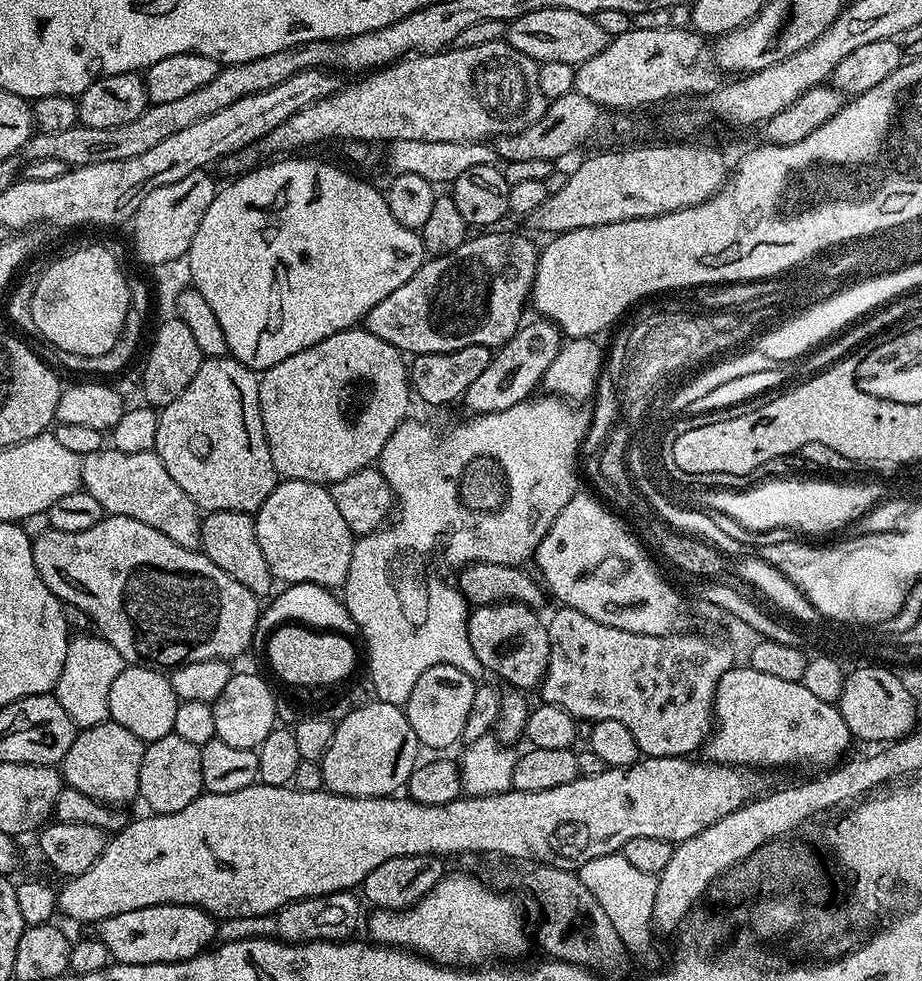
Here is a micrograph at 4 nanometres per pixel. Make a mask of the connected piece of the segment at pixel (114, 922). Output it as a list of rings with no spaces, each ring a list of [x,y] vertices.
[[[163,904],[162,906],[146,906],[142,910],[130,910],[122,914],[114,914],[114,918],[99,921],[98,939],[110,950],[113,961],[122,964],[176,964],[180,960],[189,960],[200,955],[217,939],[218,924],[213,916],[194,906],[185,904]]]

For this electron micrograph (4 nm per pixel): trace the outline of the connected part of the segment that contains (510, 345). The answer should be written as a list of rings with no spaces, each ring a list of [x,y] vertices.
[[[536,318],[533,324],[525,323],[503,346],[495,349],[490,366],[486,366],[482,375],[475,382],[470,382],[464,391],[462,404],[472,414],[501,412],[510,410],[510,406],[518,406],[541,387],[546,370],[550,370],[550,362],[554,362],[561,343],[562,333],[552,321]]]

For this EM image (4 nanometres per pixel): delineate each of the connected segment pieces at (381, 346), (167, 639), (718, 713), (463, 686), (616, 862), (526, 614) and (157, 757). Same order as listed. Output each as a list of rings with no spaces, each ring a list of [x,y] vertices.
[[[357,326],[342,330],[338,334],[330,334],[330,338],[322,338],[322,342],[318,342],[306,350],[298,350],[298,354],[290,354],[290,358],[278,362],[278,366],[270,366],[265,370],[260,376],[258,402],[270,458],[274,462],[277,477],[280,480],[297,480],[298,482],[331,486],[334,482],[342,482],[342,478],[350,478],[350,474],[354,474],[358,470],[375,465],[380,459],[386,442],[394,434],[394,430],[398,430],[398,426],[410,416],[408,403],[414,400],[414,393],[410,387],[410,368],[406,360],[404,364],[404,360],[405,357],[402,353],[394,346],[390,346],[390,342],[382,342],[382,338],[370,334],[367,328]]]
[[[105,515],[104,520],[98,522],[98,526],[90,526],[90,530],[81,532],[67,532],[54,527],[49,527],[47,531],[40,537],[37,535],[32,542],[34,566],[38,570],[42,582],[46,582],[46,586],[69,609],[77,608],[78,611],[85,612],[96,623],[95,631],[103,640],[110,642],[110,646],[114,646],[114,650],[118,650],[118,654],[122,654],[125,662],[155,666],[160,670],[171,670],[183,664],[202,662],[203,660],[232,662],[235,661],[235,656],[242,655],[244,651],[247,653],[251,649],[256,621],[262,611],[261,601],[250,590],[246,590],[246,586],[242,586],[242,582],[234,582],[234,578],[230,578],[230,574],[226,574],[226,570],[218,570],[218,566],[214,566],[214,562],[210,562],[210,558],[206,558],[203,552],[195,548],[178,546],[174,542],[170,542],[170,538],[166,534],[158,534],[158,530],[154,530],[154,526],[146,526],[146,522],[138,522],[129,516]]]
[[[733,666],[722,674],[722,678],[716,687],[716,697],[712,703],[714,713],[714,727],[711,736],[706,741],[707,759],[713,764],[731,764],[738,768],[751,768],[753,770],[765,770],[764,768],[816,768],[812,770],[824,770],[835,765],[841,759],[840,756],[848,748],[848,743],[853,743],[853,736],[846,726],[846,718],[842,718],[839,707],[830,702],[822,702],[811,690],[800,682],[785,682],[782,678],[774,678],[770,674],[761,674],[759,670],[747,666]]]
[[[439,664],[423,672],[418,682],[414,682],[410,698],[402,705],[410,730],[414,730],[421,746],[425,749],[448,748],[451,744],[461,743],[477,687],[477,681],[458,670],[458,666]]]
[[[620,852],[586,862],[579,868],[578,875],[581,882],[592,891],[594,898],[598,898],[610,922],[614,922],[614,930],[618,930],[618,938],[622,938],[629,957],[633,961],[641,960],[644,964],[654,963],[656,948],[652,945],[652,915],[654,898],[658,895],[657,877],[637,870],[630,862],[626,862]]]
[[[501,602],[481,604],[473,607],[468,614],[468,641],[474,649],[474,658],[482,662],[485,673],[493,672],[516,690],[539,689],[548,669],[550,638],[548,625],[537,609],[527,604]]]
[[[175,734],[151,741],[142,754],[142,768],[138,772],[139,799],[149,804],[156,814],[174,814],[204,792],[202,782],[202,754],[200,745],[186,742]]]

